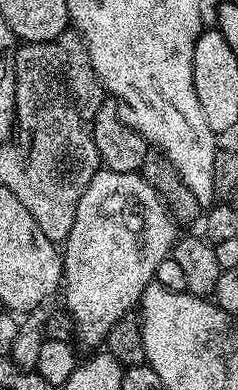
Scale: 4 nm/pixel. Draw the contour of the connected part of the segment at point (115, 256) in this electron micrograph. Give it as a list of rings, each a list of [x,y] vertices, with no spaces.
[[[98,169],[91,184],[87,184],[85,191],[76,199],[71,232],[63,243],[63,306],[73,318],[76,341],[81,341],[85,346],[97,346],[108,339],[117,321],[126,317],[132,306],[134,309],[140,303],[143,292],[155,279],[159,264],[170,257],[179,237],[177,229],[178,223],[165,207],[159,192],[155,192],[155,188],[151,188],[140,173]]]

